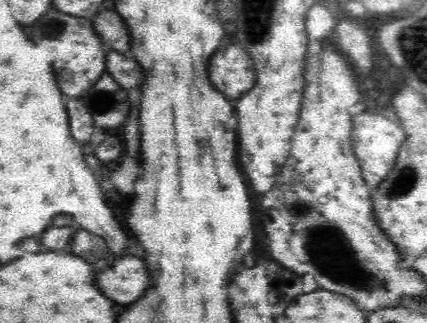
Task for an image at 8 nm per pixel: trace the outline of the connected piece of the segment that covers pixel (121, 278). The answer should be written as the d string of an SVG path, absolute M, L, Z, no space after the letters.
M131 255L114 261L111 269L97 275L101 291L117 303L133 303L143 297L149 281L151 277L149 273L145 273L145 265L141 265L141 259Z

